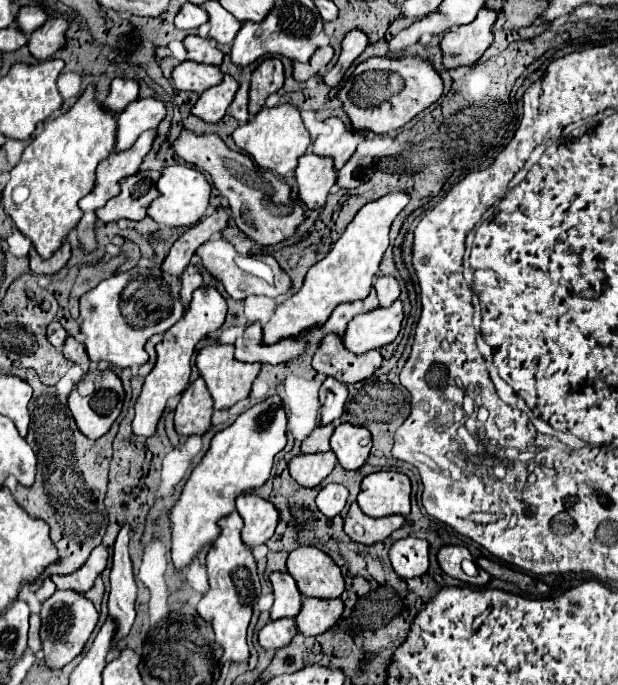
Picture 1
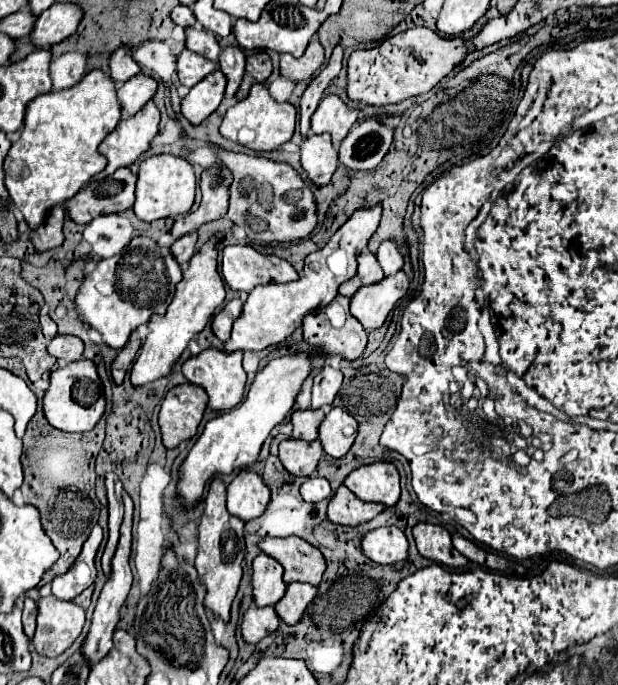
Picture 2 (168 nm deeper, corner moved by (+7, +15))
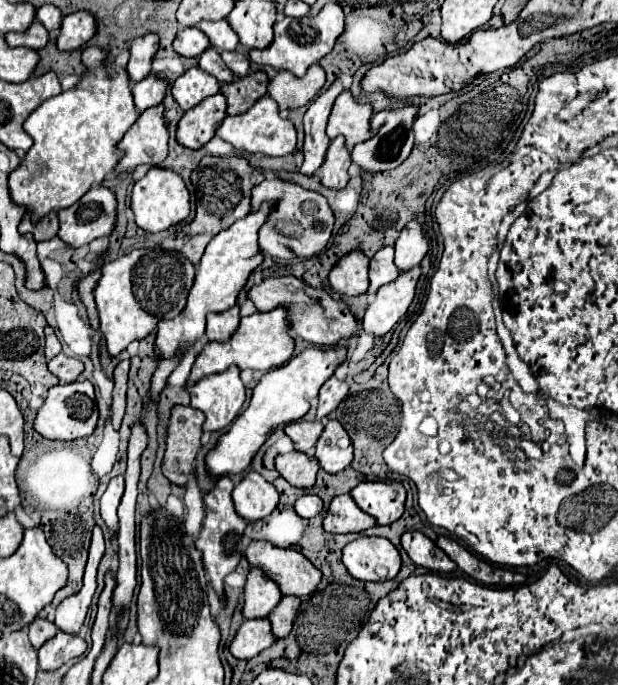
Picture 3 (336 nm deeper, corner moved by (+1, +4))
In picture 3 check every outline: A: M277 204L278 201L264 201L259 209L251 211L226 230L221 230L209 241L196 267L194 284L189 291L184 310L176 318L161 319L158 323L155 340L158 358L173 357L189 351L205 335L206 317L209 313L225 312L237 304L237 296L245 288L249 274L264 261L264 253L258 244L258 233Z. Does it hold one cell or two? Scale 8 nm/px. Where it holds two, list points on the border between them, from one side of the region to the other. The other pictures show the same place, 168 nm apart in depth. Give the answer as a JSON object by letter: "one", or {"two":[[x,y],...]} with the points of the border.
{"A":"one"}

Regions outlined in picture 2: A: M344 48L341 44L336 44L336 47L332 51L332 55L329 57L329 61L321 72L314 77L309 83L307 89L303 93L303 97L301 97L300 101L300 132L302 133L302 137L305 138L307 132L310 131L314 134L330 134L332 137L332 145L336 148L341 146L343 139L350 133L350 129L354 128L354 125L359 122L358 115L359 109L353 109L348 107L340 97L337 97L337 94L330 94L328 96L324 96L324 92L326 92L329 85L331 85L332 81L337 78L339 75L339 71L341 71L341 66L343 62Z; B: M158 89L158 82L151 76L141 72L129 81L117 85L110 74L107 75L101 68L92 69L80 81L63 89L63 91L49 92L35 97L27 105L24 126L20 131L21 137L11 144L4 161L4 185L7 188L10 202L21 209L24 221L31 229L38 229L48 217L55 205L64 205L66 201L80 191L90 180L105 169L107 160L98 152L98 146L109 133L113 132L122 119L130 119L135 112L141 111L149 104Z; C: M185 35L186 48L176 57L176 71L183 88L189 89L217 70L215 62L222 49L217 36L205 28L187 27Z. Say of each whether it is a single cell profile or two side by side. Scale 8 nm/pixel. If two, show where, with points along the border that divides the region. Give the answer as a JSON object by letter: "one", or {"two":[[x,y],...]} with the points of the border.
{"A":{"two":[[324,96],[310,116],[310,128]]},"B":{"two":[[117,85],[115,93],[120,105],[121,119]]},"C":{"two":[[186,48],[200,55],[214,62]]}}

